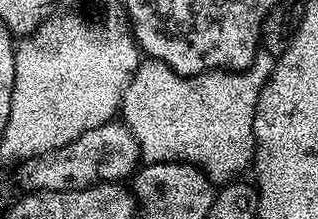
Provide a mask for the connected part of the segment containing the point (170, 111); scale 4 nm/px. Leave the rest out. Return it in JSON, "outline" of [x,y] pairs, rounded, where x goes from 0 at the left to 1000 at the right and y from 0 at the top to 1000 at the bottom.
{"outline":[[[824,233],[805,242],[796,288],[780,315],[761,324],[667,324],[657,333],[626,333],[613,352],[575,352],[566,333],[550,333],[531,301],[503,279],[472,269],[440,274],[431,324],[406,379],[406,397],[387,438],[381,484],[381,548],[399,575],[399,594],[418,612],[437,658],[437,708],[453,740],[481,735],[579,735],[585,753],[616,753],[635,772],[667,831],[723,836],[755,804],[764,767],[792,749],[802,712],[802,511],[808,507],[808,452],[827,411],[827,384],[852,356],[852,333],[865,320],[868,265],[849,260],[843,242]]]}

